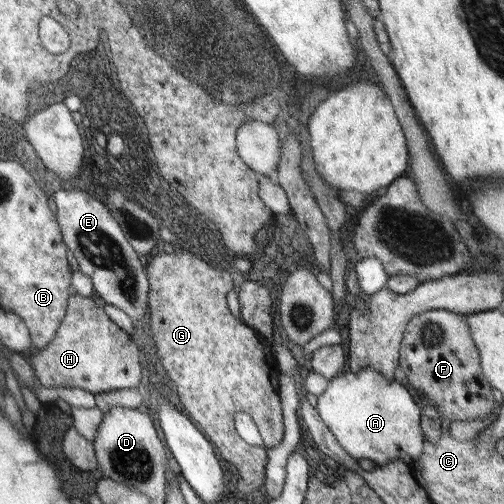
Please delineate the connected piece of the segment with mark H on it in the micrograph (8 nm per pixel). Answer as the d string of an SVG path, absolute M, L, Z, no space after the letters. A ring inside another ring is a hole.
M70 295L66 316L50 344L28 360L40 385L82 388L95 396L112 390L137 389L142 381L140 346L114 323L91 297Z

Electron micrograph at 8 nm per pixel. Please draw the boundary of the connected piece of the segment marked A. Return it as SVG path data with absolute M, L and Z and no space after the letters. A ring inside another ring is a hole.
M363 369L358 373L342 373L338 377L334 377L329 382L326 391L318 397L316 410L338 444L353 459L369 458L377 466L386 465L392 459L402 459L404 463L411 465L424 450L422 411L418 403L419 398L400 378L390 381L389 378L382 377L382 374L378 374L373 369Z

